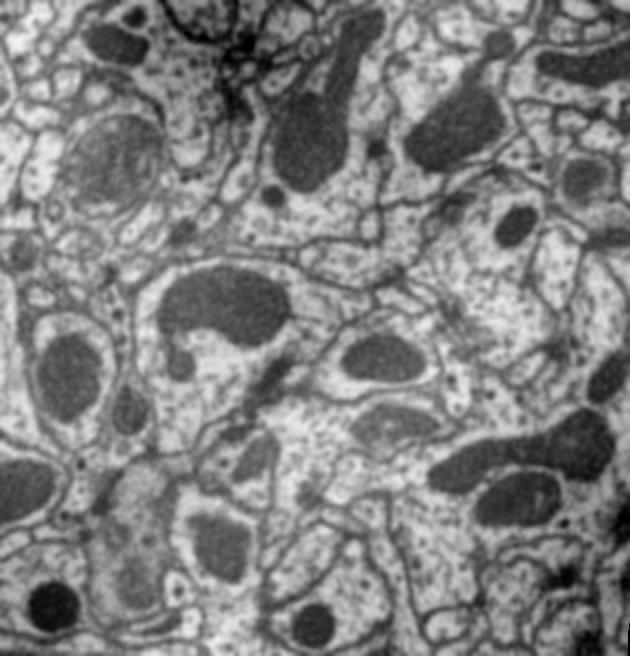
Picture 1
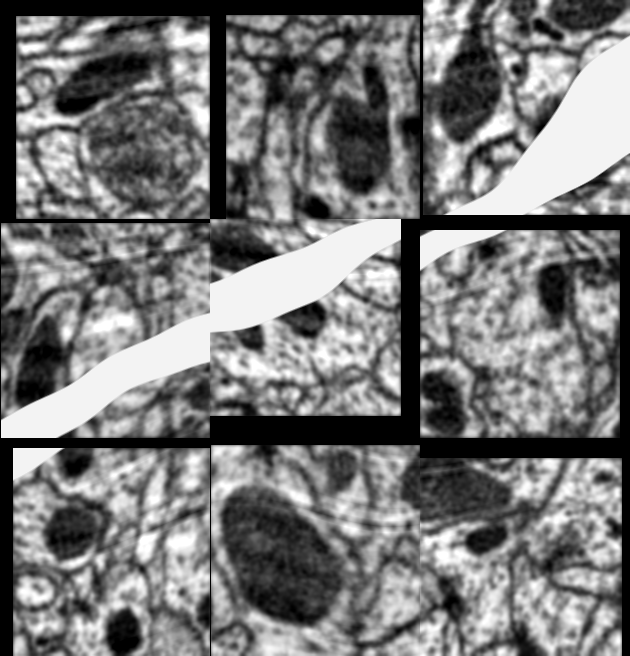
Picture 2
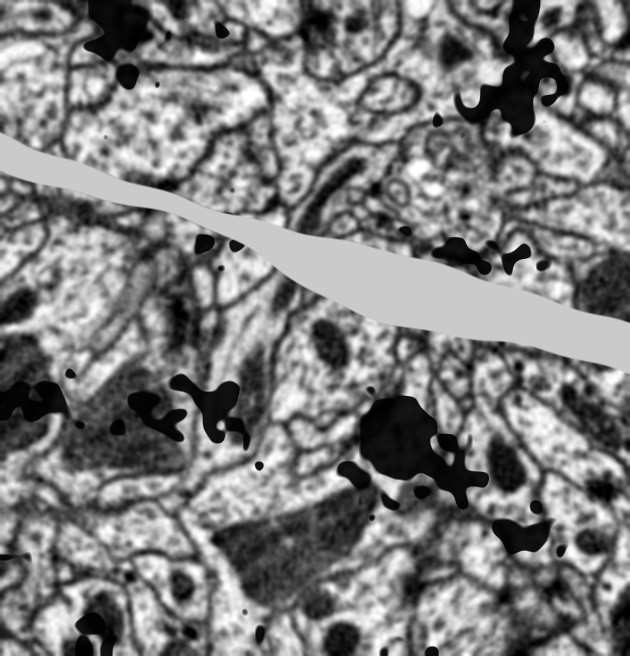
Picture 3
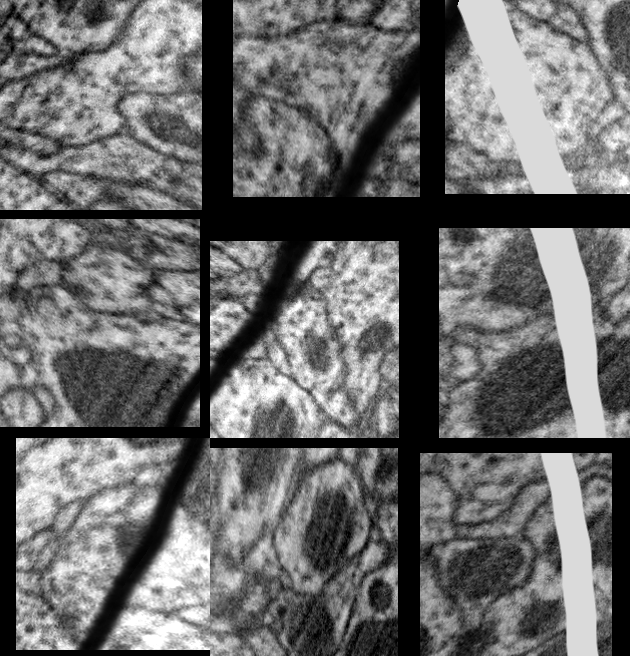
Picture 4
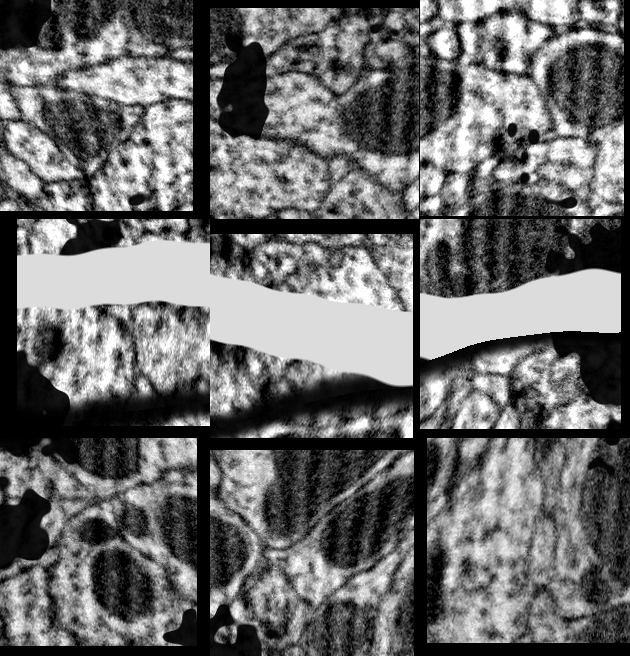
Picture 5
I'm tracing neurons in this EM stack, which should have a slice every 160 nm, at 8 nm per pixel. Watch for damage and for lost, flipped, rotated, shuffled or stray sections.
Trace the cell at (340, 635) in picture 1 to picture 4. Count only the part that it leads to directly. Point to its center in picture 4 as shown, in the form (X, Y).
(318, 528)

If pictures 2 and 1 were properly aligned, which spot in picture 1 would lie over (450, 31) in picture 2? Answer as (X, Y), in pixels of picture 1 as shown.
(444, 79)

